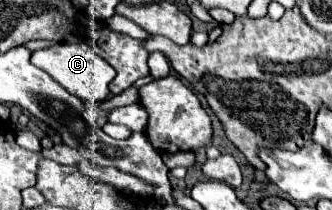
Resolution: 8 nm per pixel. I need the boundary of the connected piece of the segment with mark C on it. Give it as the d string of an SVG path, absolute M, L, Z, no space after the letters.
M60 43L42 51L34 51L32 63L82 101L104 101L110 93L108 85L114 79L114 69L88 43Z

